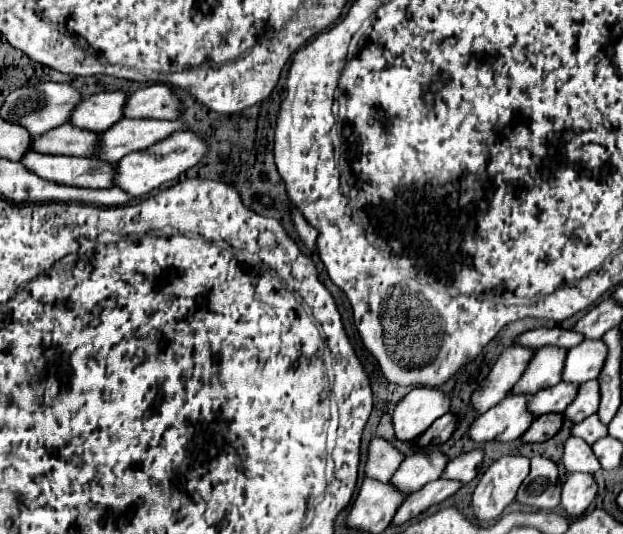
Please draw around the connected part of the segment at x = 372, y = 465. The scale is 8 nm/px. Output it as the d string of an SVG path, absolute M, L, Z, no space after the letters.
M375 437L371 439L367 449L365 477L387 483L391 475L397 471L397 467L401 465L401 461L403 461L403 455L395 447L391 447L391 443Z

